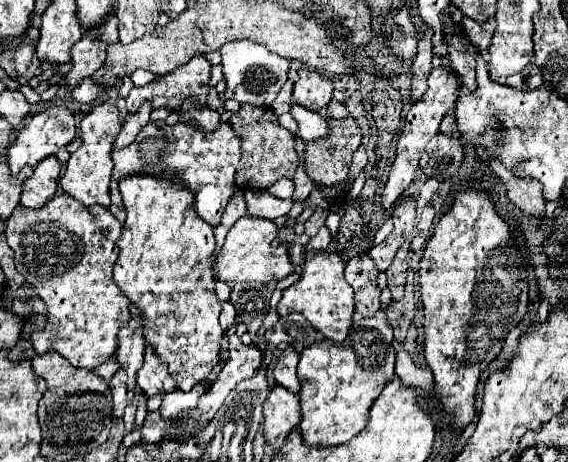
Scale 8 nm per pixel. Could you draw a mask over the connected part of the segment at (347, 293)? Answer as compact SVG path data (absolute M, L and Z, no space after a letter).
M307 253L303 275L297 283L293 283L289 289L283 291L283 297L277 305L279 315L289 315L293 311L299 311L305 315L305 319L327 339L341 343L351 327L353 321L353 311L355 311L355 299L353 299L353 289L347 285L343 277L343 261L337 253Z

